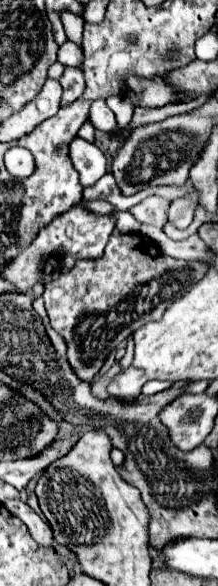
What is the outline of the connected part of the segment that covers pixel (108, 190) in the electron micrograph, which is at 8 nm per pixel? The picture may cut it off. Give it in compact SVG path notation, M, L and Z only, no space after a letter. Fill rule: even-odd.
M105 174L103 178L99 178L93 186L87 186L83 190L83 198L87 202L93 202L93 200L105 200L109 204L113 204L117 210L129 210L131 206L135 206L137 202L141 202L143 198L147 198L151 194L151 190L143 190L139 194L133 194L133 196L123 196L113 174Z

